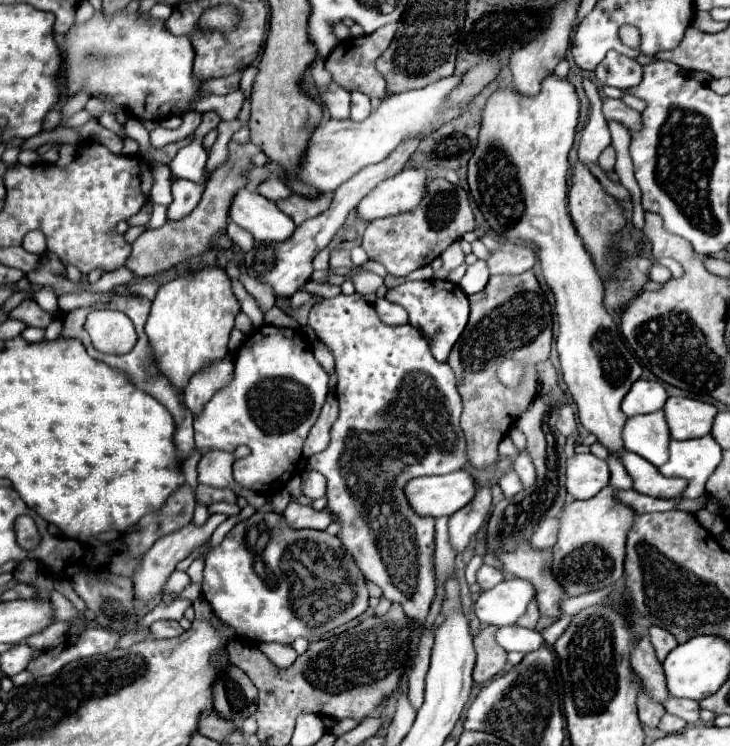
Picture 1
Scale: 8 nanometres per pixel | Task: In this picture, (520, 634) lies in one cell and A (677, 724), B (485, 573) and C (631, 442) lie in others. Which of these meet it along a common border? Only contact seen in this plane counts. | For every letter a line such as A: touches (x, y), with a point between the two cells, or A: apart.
A: apart
B: apart
C: apart

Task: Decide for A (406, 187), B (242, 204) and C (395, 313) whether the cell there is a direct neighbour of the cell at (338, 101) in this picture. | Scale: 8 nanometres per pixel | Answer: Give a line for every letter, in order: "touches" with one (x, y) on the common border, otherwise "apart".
A: apart
B: apart
C: apart

